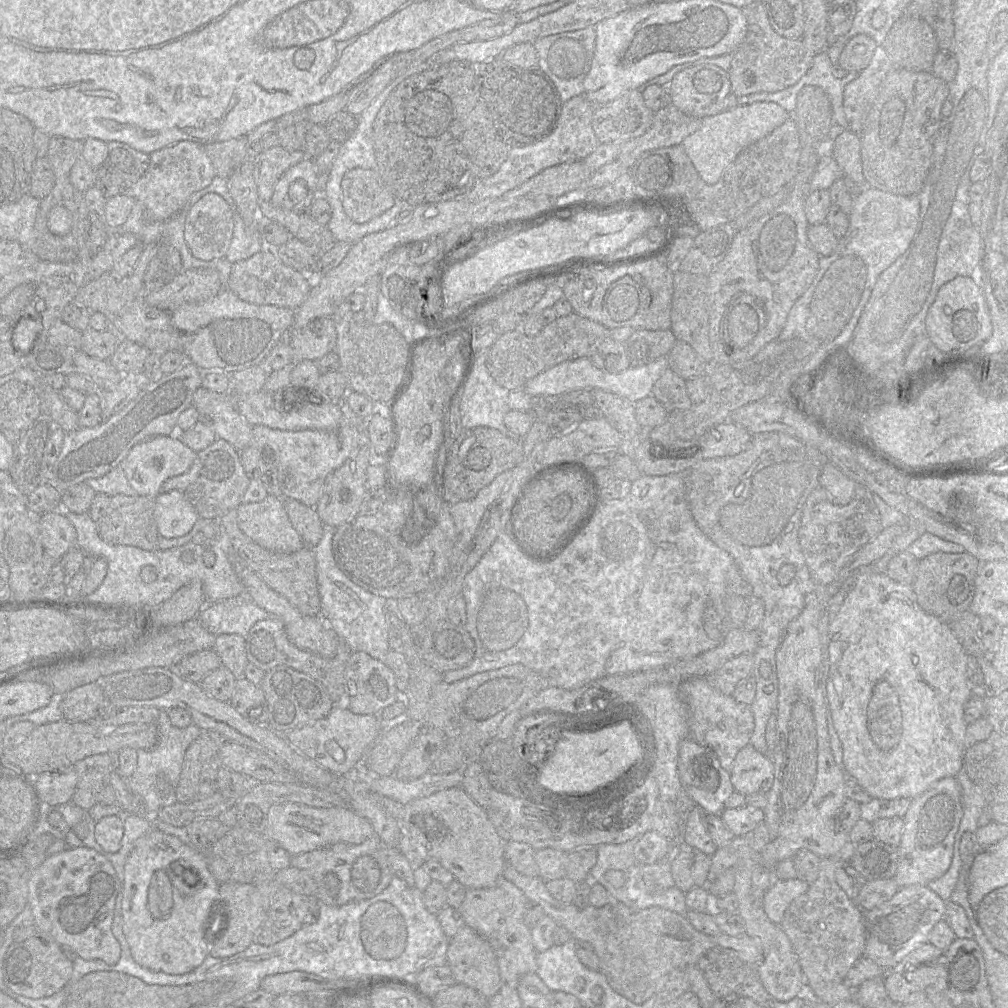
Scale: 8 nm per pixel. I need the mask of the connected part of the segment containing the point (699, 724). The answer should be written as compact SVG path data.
M697 677L677 685L680 699L688 708L689 736L698 744L710 749L727 772L730 772L738 751L749 744L754 730L754 716L750 705L736 701L713 687L706 678Z

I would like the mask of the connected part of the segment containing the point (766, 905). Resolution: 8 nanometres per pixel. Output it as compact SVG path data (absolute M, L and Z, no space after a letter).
M798 878L777 880L764 894L763 909L769 920L780 926L786 909L809 888L809 884Z

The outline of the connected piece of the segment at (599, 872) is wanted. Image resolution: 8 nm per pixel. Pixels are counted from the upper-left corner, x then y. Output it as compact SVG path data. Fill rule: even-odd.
M631 839L620 844L601 844L597 847L597 861L589 874L591 882L603 885L612 896L615 903L622 903L633 911L640 911L658 906L680 914L688 911L685 902L685 892L675 886L669 859L654 864L641 864L634 856L634 847L638 839ZM650 874L655 882L665 889L662 893L651 894L643 881L644 875Z

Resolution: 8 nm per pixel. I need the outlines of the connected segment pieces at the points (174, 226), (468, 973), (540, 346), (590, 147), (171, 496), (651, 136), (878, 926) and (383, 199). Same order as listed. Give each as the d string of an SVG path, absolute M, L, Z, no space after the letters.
M135 200L132 210L126 222L120 227L121 232L128 232L136 235L139 245L146 246L150 243L169 243L180 253L182 269L213 268L219 273L224 288L232 270L232 263L225 257L211 261L200 260L194 257L184 238L184 225L187 216L187 209L182 209L169 219L147 223L144 220L144 206Z
M467 924L460 927L456 934L449 939L446 955L447 963L457 983L465 984L477 990L486 998L498 992L500 974L495 952L490 943Z
M573 312L556 318L535 337L526 336L520 328L499 336L489 349L486 367L500 386L509 391L523 389L528 380L563 361L591 357L600 344L609 338L608 328Z
M584 95L575 96L565 102L556 127L548 137L532 145L511 148L499 170L489 177L478 180L465 198L471 202L495 198L522 185L546 168L586 159L601 144L592 127L596 107Z
M179 490L156 496L154 516L158 534L168 539L187 535L199 518L193 504Z
M669 104L654 113L653 124L645 134L619 143L617 161L623 169L629 169L643 153L679 145L700 126L700 118L686 115Z
M909 885L899 888L886 902L863 912L867 939L863 956L886 970L895 969L912 950L928 941L932 927L943 920L945 901L926 885Z
M353 168L341 181L342 205L355 223L365 223L395 204L395 197L383 182L378 169Z

